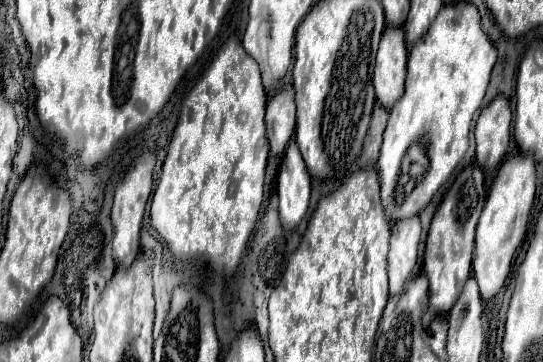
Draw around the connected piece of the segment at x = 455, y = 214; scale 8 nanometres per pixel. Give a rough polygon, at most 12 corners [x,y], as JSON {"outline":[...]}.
{"outline":[[467,166],[439,204],[423,270],[427,318],[447,314],[471,272],[485,178]]}

